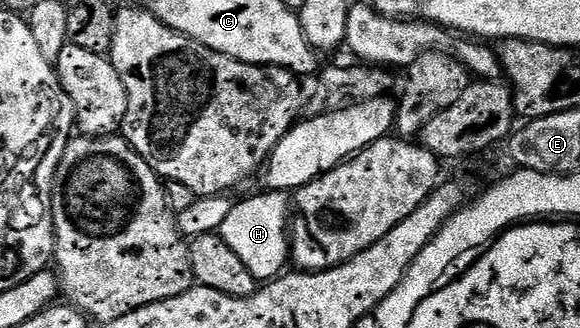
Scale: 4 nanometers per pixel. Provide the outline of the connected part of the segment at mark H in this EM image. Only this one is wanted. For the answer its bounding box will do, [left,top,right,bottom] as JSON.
[217,191,291,282]

